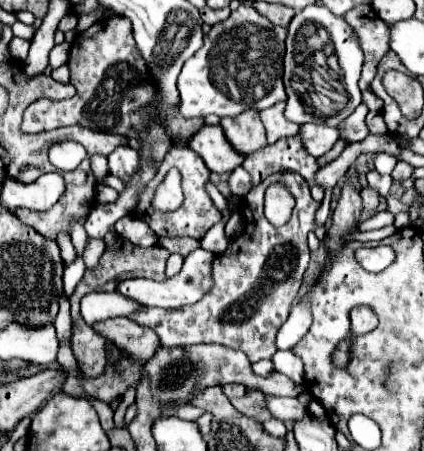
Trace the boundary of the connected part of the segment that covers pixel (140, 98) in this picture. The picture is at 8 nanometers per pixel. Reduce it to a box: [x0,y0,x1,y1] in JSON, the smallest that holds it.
[21,17,155,137]

